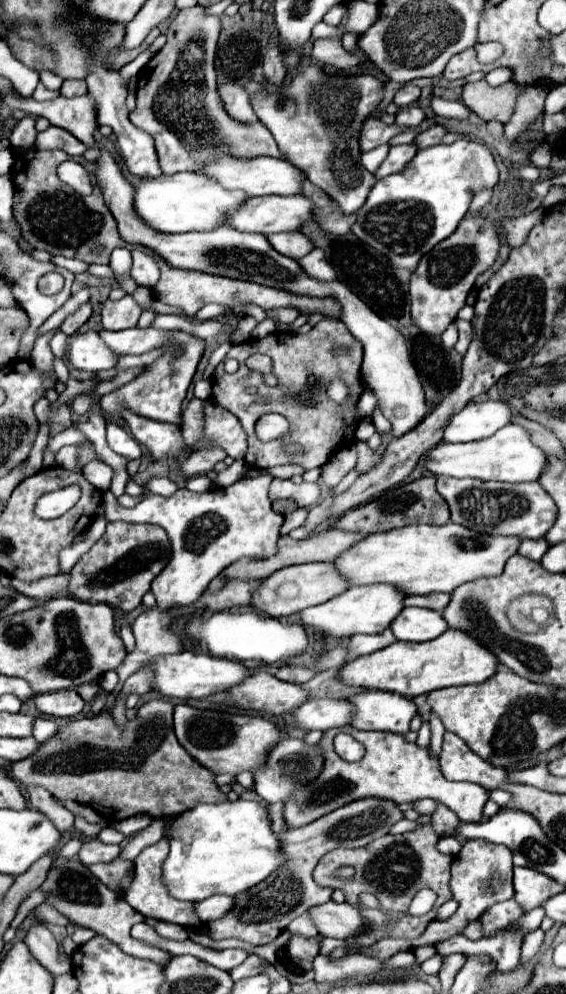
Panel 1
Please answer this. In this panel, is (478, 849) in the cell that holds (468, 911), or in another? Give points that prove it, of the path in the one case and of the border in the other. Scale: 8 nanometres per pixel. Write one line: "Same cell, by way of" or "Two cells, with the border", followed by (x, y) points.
Same cell, by way of (467, 879)

